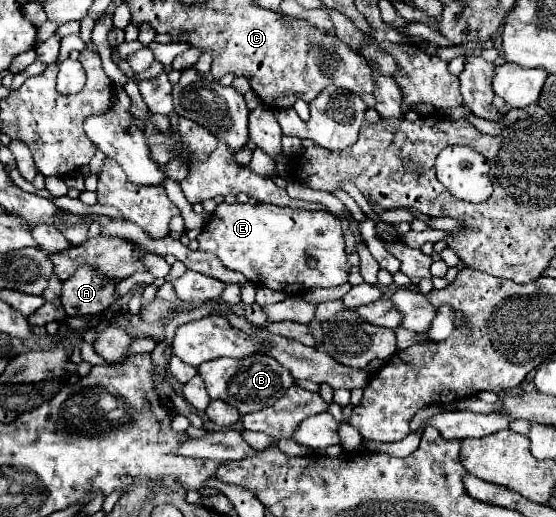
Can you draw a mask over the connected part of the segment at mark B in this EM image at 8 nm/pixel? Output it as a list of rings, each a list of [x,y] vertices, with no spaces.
[[[252,356],[252,358],[216,358],[198,366],[198,374],[206,384],[212,400],[224,400],[232,404],[242,416],[272,406],[280,400],[286,390],[294,384],[294,378],[284,366],[280,366],[272,356]]]

